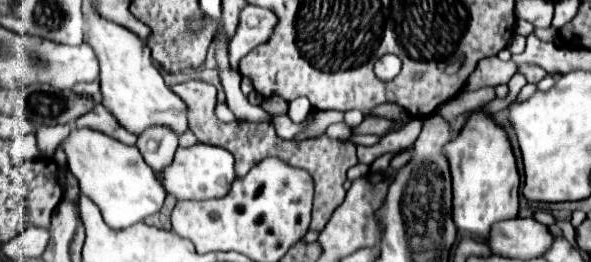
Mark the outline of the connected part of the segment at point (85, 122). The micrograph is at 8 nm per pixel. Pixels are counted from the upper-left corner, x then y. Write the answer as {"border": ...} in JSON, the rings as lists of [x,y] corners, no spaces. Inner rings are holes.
{"border":[[[91,110],[87,114],[83,114],[81,118],[77,118],[75,122],[75,128],[91,128],[91,130],[99,130],[123,144],[129,144],[133,146],[137,142],[137,136],[127,132],[123,126],[117,124],[117,120],[113,120],[111,112],[107,110]]]}

